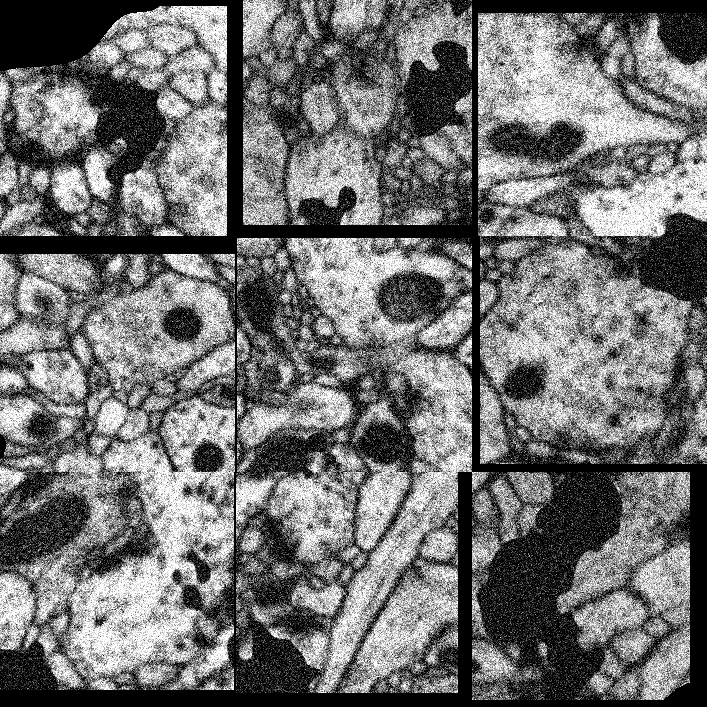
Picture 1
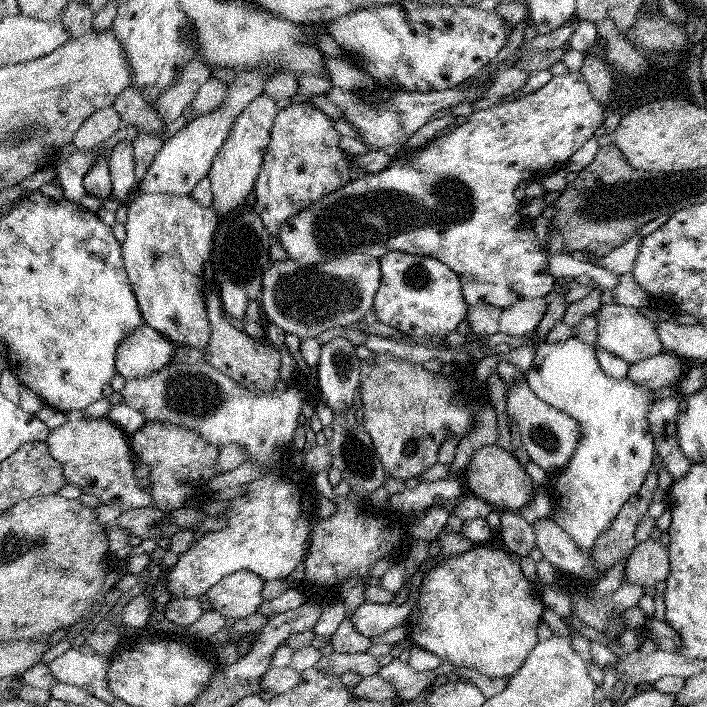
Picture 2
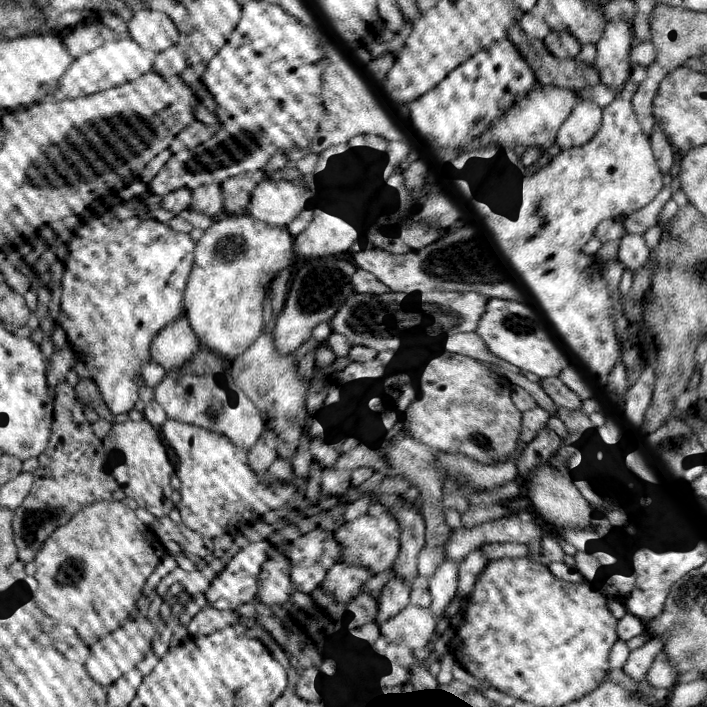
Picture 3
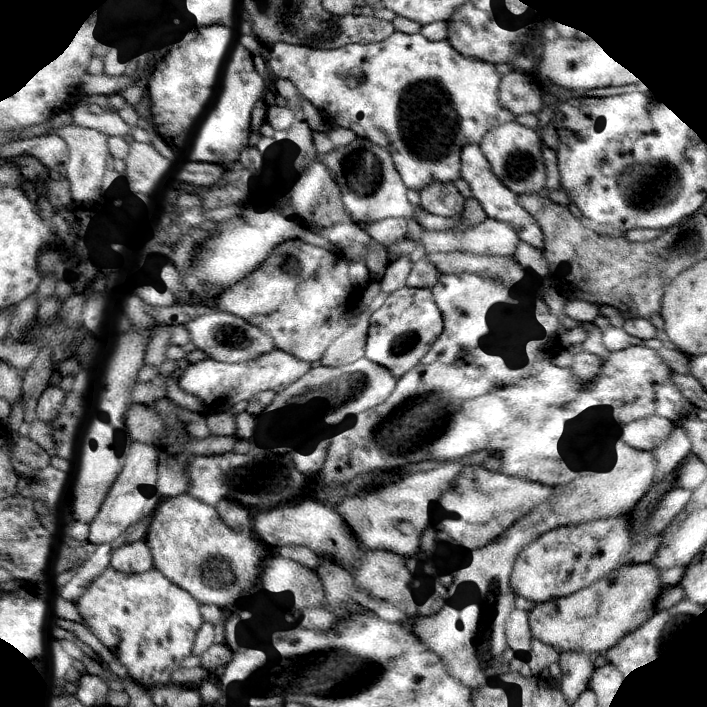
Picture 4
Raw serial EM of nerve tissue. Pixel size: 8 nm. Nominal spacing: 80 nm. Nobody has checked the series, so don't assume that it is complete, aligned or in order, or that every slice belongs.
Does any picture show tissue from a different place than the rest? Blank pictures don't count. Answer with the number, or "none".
none

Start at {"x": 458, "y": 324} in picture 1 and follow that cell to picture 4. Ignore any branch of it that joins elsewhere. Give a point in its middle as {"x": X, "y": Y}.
{"x": 137, "y": 555}

